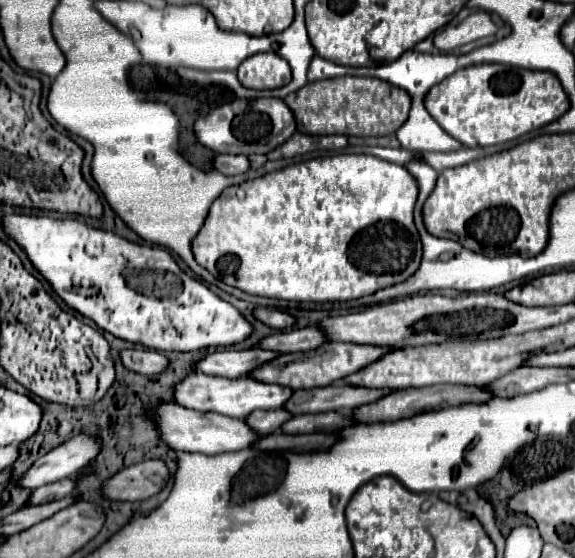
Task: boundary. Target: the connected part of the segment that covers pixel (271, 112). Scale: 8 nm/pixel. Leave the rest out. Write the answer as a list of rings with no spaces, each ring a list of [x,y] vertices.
[[[256,98],[256,100],[234,100],[216,106],[210,114],[200,116],[194,122],[196,140],[222,154],[268,154],[270,150],[284,144],[296,132],[296,122],[290,108],[280,98]]]

